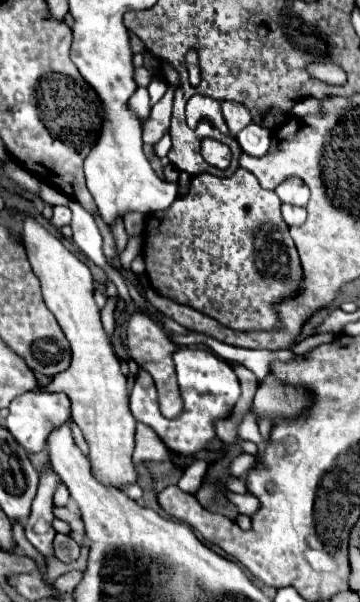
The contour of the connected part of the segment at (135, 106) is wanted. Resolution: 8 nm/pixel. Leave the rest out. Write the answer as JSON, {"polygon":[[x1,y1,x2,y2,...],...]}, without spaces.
{"polygon":[[137,88,135,94,129,98,129,110,137,114,141,124,145,124,151,116,151,98,147,88]]}

